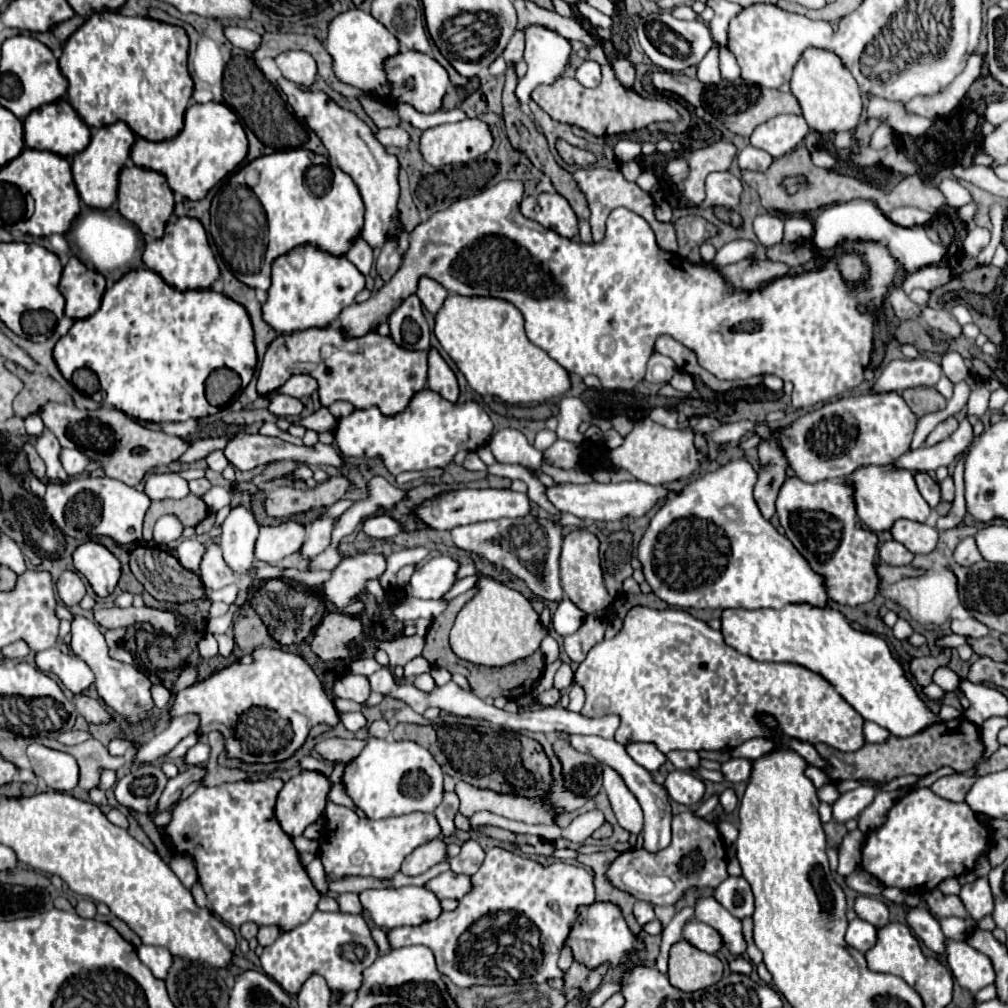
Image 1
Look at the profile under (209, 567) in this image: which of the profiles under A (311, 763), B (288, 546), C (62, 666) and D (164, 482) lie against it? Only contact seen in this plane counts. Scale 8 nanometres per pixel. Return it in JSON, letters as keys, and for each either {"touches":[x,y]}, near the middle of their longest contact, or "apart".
{"A":"apart","B":"apart","C":"apart","D":"apart"}

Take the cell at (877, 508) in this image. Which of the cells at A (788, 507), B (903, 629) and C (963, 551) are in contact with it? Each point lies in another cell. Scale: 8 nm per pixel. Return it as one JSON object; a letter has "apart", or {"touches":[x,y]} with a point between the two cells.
{"A":{"touches":[855,509]},"B":"apart","C":"apart"}

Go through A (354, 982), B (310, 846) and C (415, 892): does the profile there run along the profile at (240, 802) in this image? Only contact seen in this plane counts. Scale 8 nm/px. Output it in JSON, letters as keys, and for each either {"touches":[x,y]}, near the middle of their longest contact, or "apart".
{"A":{"touches":[302,923]},"B":{"touches":[294,845]},"C":"apart"}

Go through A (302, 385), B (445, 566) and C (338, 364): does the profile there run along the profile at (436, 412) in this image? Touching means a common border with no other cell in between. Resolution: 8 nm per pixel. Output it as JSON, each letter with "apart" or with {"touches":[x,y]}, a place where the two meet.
{"A":"apart","B":"apart","C":{"touches":[394,413]}}

